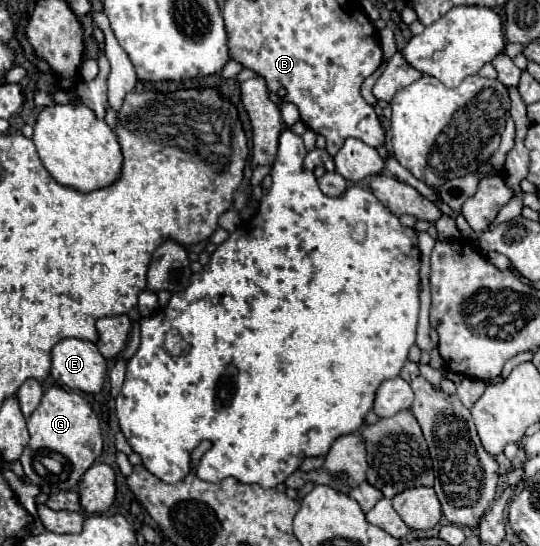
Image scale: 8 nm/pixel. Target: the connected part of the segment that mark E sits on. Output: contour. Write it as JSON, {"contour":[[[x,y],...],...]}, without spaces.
{"contour":[[[62,339],[52,349],[52,377],[74,391],[98,393],[104,385],[106,359],[92,341]]]}

